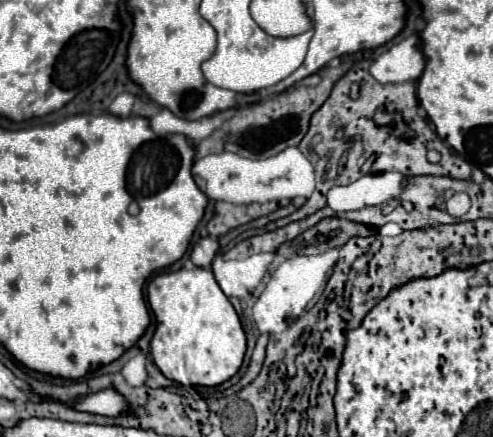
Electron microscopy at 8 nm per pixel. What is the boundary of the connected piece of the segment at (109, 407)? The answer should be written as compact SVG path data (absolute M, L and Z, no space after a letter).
M110 389L98 391L98 395L88 395L86 399L82 399L82 403L76 403L76 407L78 411L90 411L98 415L126 413L126 403L122 403L122 399L118 399L118 395L114 395L114 391Z

